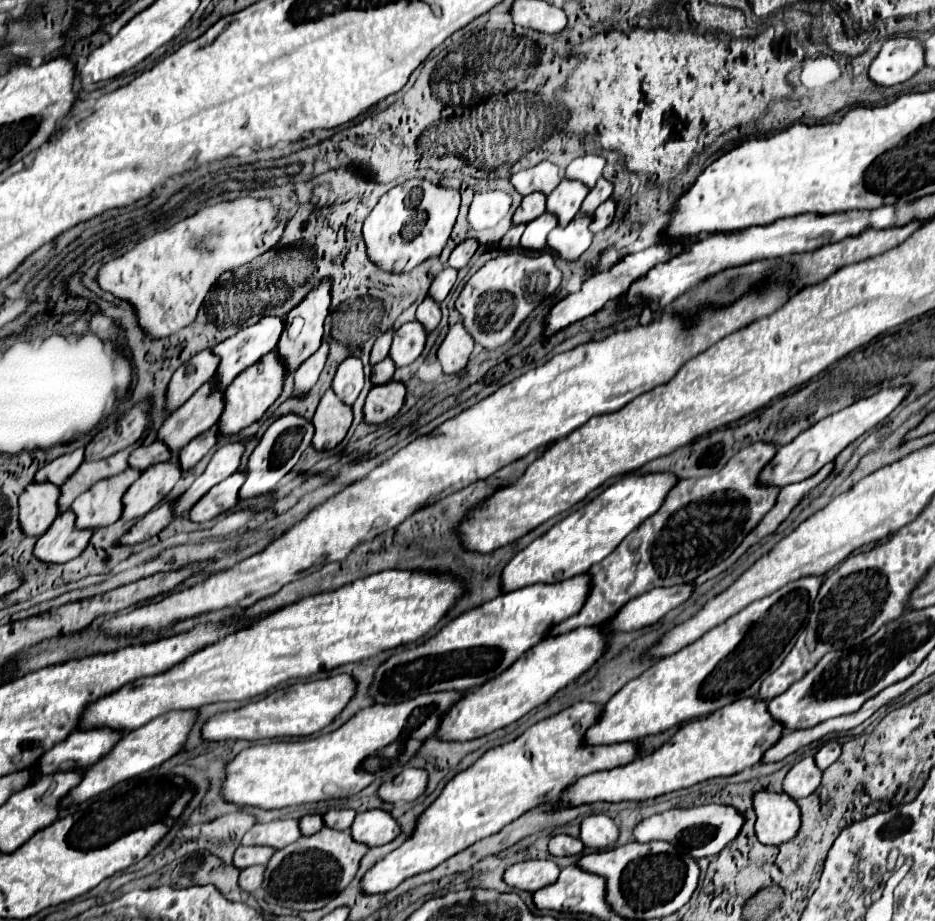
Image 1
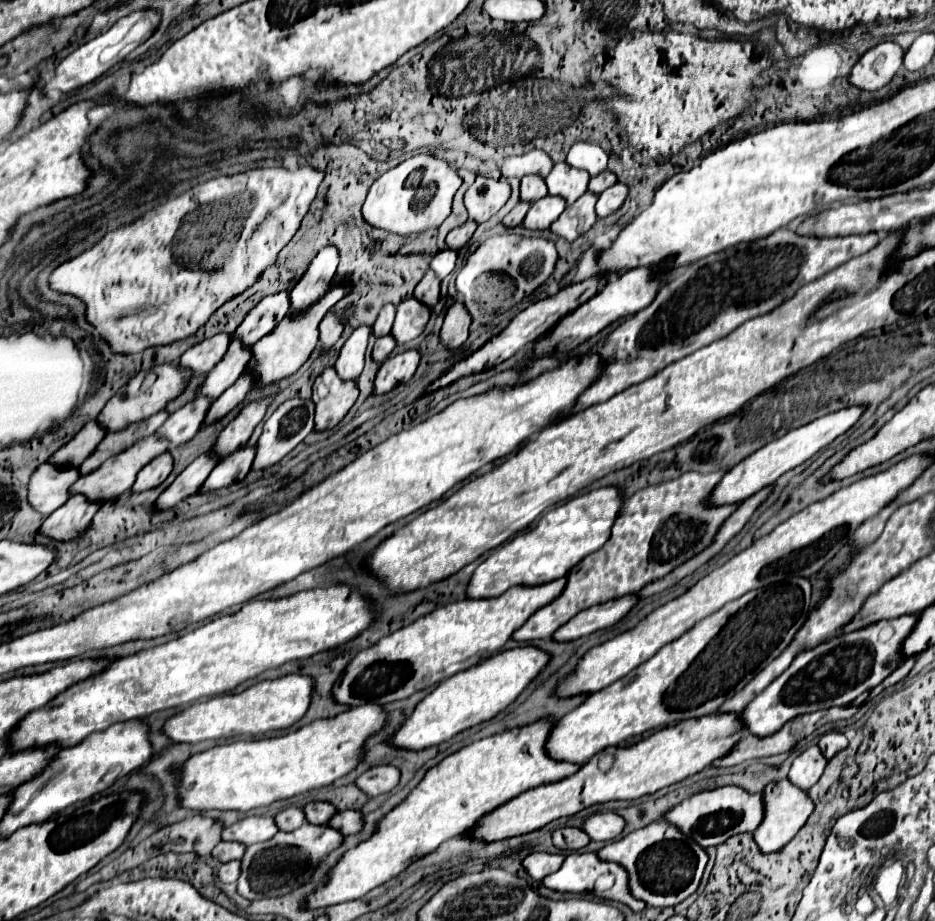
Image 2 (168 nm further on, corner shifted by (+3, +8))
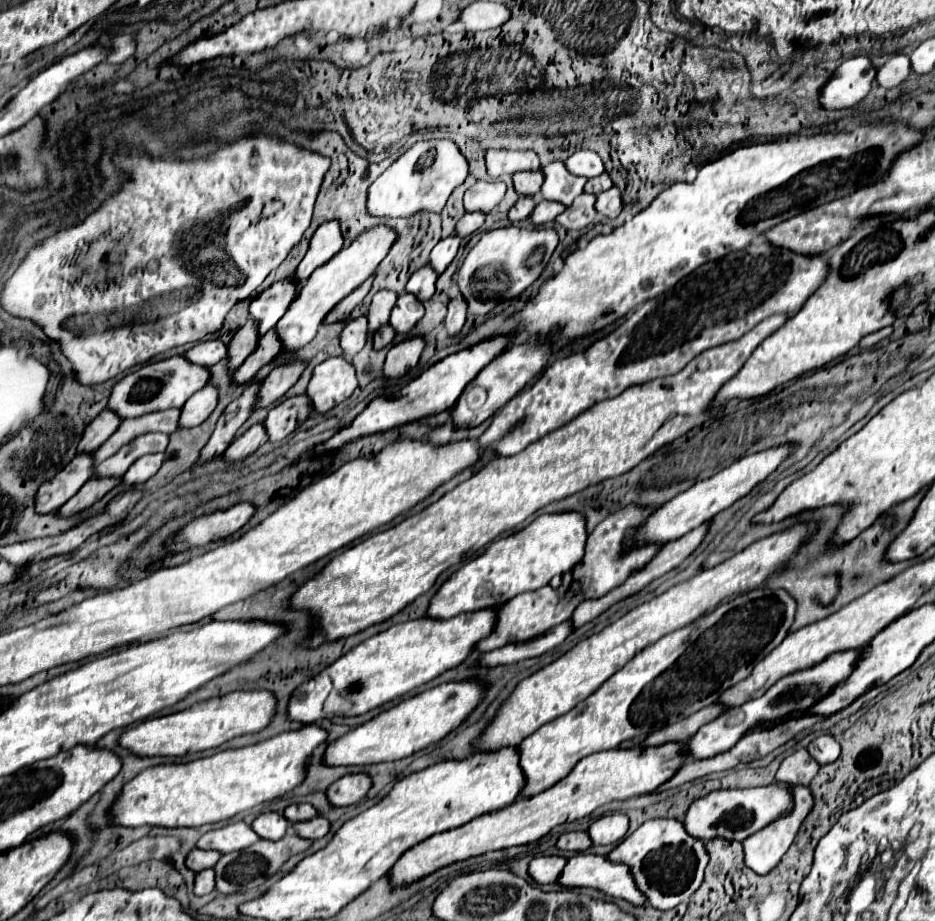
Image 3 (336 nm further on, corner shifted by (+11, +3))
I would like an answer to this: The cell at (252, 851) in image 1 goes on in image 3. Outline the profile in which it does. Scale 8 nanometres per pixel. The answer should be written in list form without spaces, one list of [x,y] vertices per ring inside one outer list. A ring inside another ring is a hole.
[[[193,849],[193,851],[187,855],[187,867],[199,873],[201,869],[209,869],[209,867],[213,867],[219,859],[221,859],[221,853],[217,853],[217,851]]]

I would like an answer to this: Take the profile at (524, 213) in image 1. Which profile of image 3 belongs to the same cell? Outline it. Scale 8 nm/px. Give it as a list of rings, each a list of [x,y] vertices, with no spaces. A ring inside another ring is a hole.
[[[521,171],[513,175],[513,185],[519,195],[537,195],[543,185],[543,173],[541,171]]]

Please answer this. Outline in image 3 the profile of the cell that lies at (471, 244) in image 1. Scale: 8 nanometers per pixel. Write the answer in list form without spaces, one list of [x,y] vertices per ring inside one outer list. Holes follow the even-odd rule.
[[[465,213],[465,215],[459,219],[457,227],[455,227],[455,235],[457,235],[457,237],[467,237],[467,235],[471,235],[471,233],[475,233],[475,231],[483,225],[483,221],[485,221],[485,215],[481,215],[481,213]]]

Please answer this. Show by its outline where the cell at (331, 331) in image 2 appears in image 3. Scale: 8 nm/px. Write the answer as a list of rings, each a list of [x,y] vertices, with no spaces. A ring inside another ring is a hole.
[[[369,277],[361,287],[357,287],[351,295],[347,295],[339,305],[335,305],[329,315],[323,319],[323,325],[329,327],[329,325],[335,325],[337,321],[343,321],[345,317],[349,317],[349,313],[359,305],[359,301],[363,301],[363,297],[369,293],[371,289],[371,283],[373,283],[373,277]]]

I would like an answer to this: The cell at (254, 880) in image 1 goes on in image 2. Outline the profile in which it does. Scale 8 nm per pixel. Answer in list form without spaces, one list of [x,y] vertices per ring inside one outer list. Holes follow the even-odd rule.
[[[235,860],[235,862],[227,862],[227,864],[221,864],[221,866],[219,866],[217,878],[219,878],[223,884],[237,882],[237,876],[239,876],[239,860]]]

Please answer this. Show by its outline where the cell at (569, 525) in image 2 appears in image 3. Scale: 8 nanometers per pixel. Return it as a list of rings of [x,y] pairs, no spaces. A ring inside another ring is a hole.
[[[561,511],[539,515],[523,531],[517,531],[509,537],[493,541],[479,557],[455,571],[431,599],[427,615],[433,619],[449,619],[465,611],[477,611],[491,605],[503,605],[515,595],[541,589],[549,585],[555,575],[563,575],[573,565],[583,559],[587,545],[587,521],[583,513]],[[491,583],[491,589],[485,597],[475,597],[477,589],[485,589]]]

